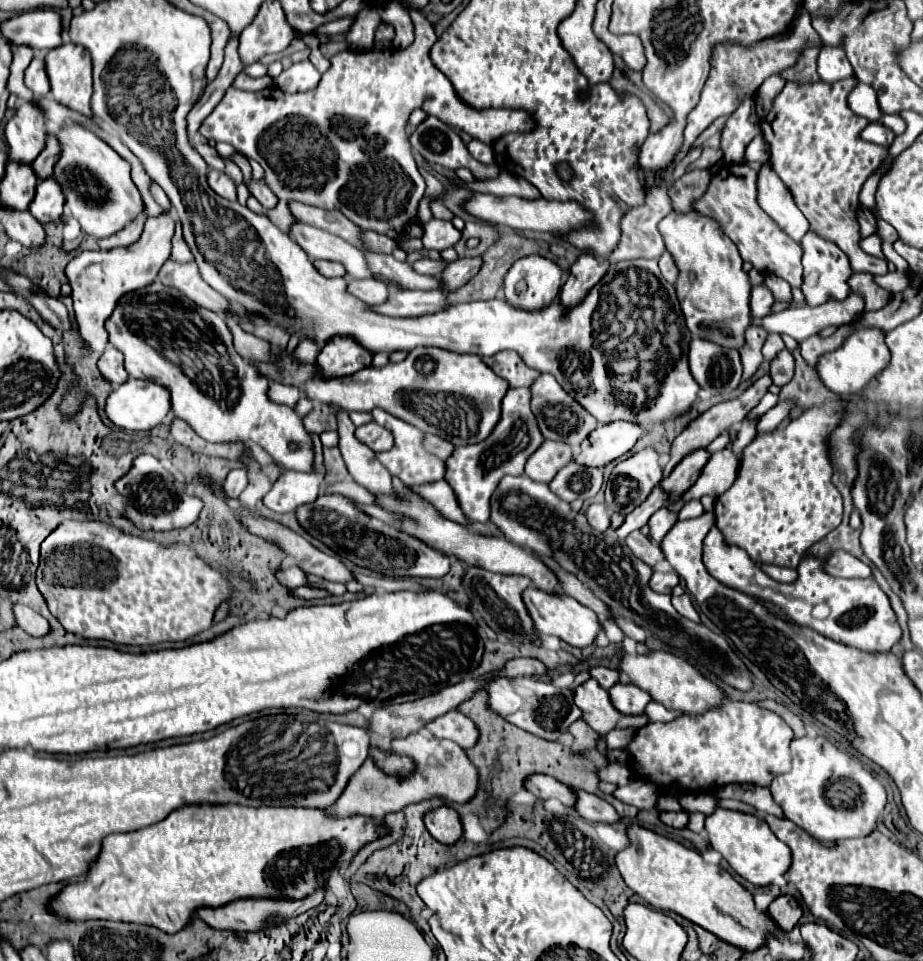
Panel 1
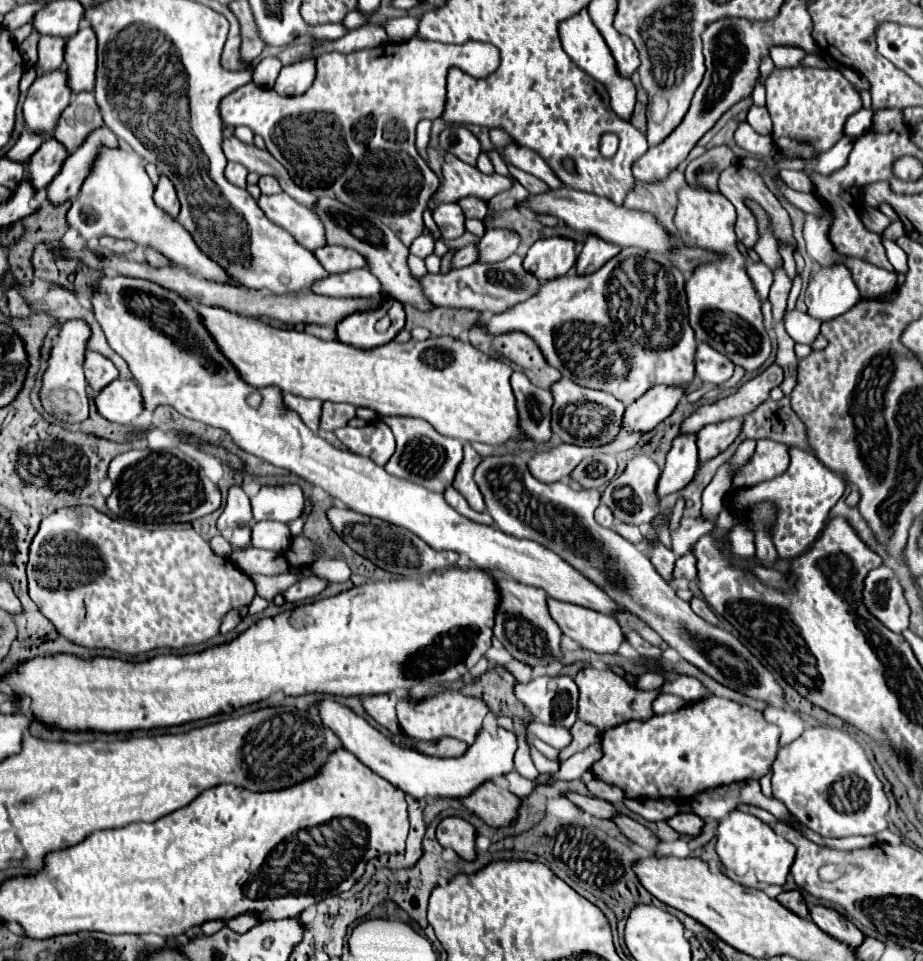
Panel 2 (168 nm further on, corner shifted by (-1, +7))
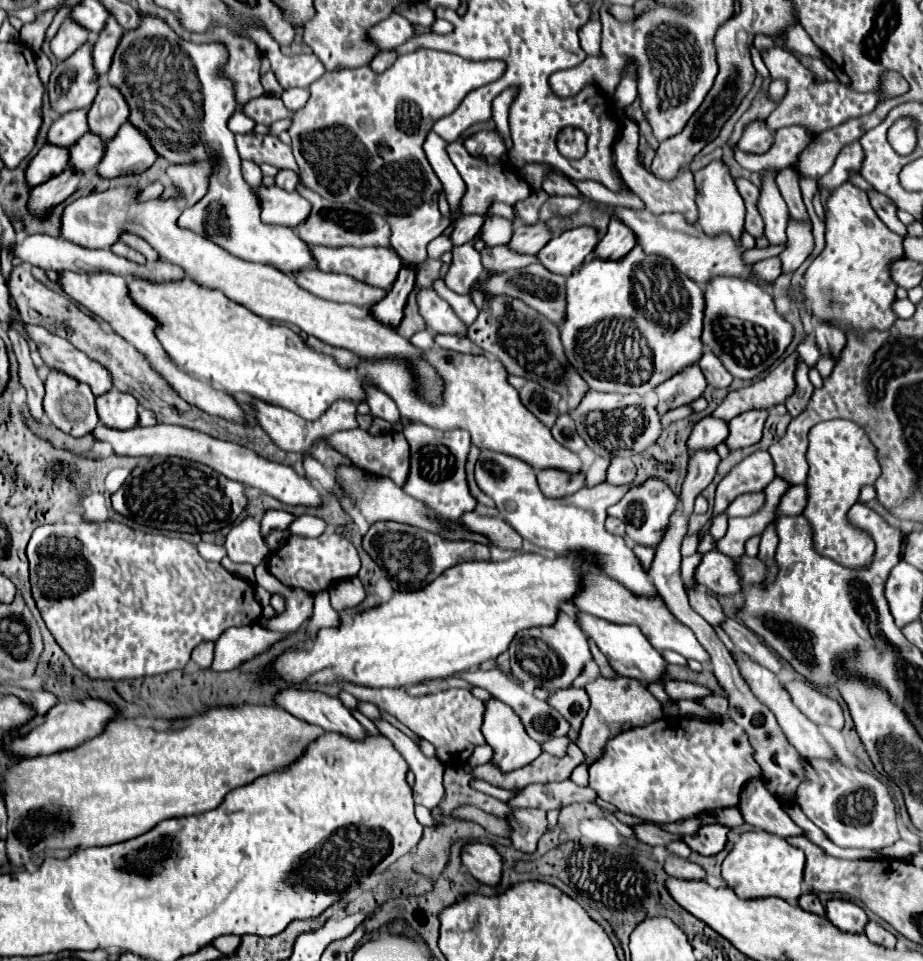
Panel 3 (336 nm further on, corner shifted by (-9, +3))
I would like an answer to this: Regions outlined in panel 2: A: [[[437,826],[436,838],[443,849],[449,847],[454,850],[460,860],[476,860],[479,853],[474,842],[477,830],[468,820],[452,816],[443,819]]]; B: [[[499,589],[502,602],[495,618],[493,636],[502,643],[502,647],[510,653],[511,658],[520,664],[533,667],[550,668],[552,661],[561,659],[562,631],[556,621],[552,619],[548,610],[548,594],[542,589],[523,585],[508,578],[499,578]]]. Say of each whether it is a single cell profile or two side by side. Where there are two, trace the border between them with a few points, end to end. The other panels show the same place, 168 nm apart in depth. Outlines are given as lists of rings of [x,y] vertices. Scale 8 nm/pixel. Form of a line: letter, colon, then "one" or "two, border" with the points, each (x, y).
A: one
B: one

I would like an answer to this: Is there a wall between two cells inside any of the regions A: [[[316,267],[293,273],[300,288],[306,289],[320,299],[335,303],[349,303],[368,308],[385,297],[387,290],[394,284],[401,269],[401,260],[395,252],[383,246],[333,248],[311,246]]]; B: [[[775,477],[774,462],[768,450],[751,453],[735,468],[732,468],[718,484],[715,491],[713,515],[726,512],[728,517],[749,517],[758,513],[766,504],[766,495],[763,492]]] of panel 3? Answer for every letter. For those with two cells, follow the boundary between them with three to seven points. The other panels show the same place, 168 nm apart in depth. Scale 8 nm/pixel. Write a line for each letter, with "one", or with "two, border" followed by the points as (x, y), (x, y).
A: two, border (316, 268), (343, 273), (354, 279), (363, 280), (366, 283), (386, 290)
B: two, border (763, 491), (759, 490), (740, 494), (725, 511)

